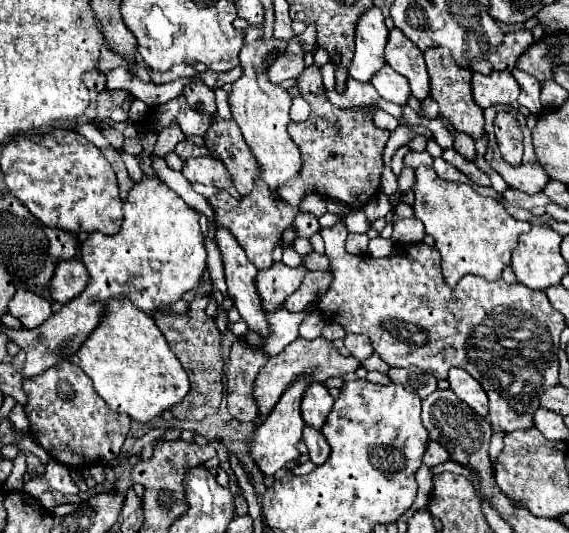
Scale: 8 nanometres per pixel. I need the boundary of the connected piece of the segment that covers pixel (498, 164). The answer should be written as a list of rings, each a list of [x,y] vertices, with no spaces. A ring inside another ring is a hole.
[[[491,106],[491,108],[485,108],[485,130],[489,134],[489,146],[487,146],[487,152],[485,152],[487,164],[497,174],[501,174],[501,178],[511,188],[521,190],[525,194],[537,194],[537,192],[541,192],[545,188],[545,184],[547,184],[545,182],[545,172],[543,172],[541,164],[535,158],[535,150],[533,150],[533,142],[531,142],[531,132],[525,126],[525,116],[519,114],[517,110],[513,110],[511,106]],[[499,110],[507,110],[507,112],[515,114],[515,118],[521,124],[525,154],[523,154],[523,162],[519,166],[511,166],[511,164],[507,164],[501,158],[501,152],[499,152],[499,146],[497,146],[497,140],[495,140],[495,134],[493,134],[493,120],[495,120],[495,114]]]

